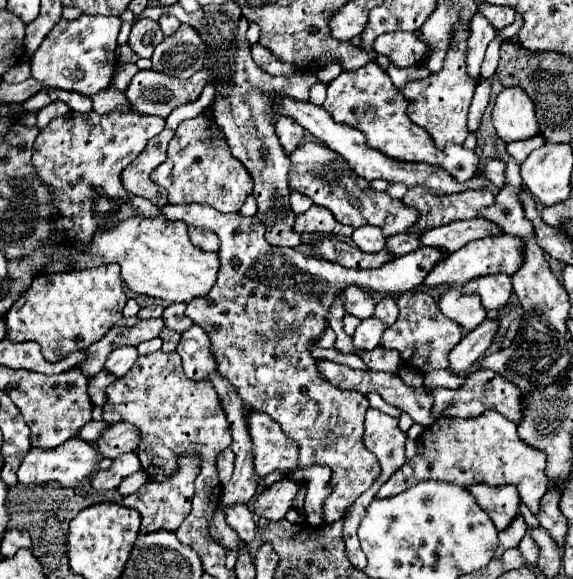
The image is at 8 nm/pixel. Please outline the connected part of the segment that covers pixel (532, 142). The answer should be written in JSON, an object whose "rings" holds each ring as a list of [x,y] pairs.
{"rings":[[[537,134],[537,136],[533,136],[533,138],[517,140],[517,142],[507,144],[507,154],[509,154],[517,164],[523,164],[523,162],[525,162],[525,158],[527,158],[533,150],[541,148],[543,144],[545,144],[543,136],[541,136],[541,134]]]}

